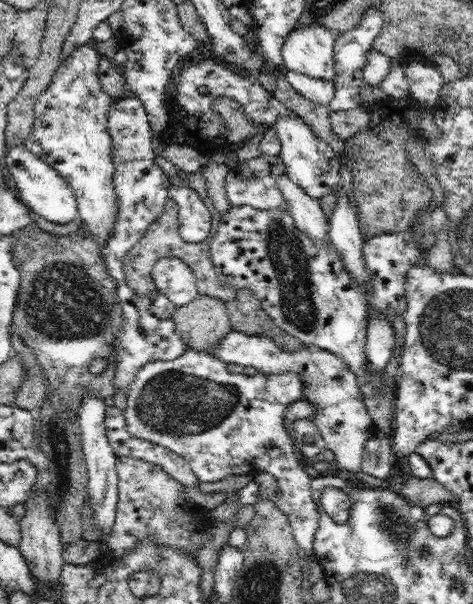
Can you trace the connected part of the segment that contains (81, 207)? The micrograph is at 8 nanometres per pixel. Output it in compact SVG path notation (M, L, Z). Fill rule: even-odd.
M81 44L73 50L73 54L61 63L52 76L49 88L41 94L41 99L35 104L35 120L31 134L25 138L27 150L36 154L55 169L74 190L78 204L78 221L81 221L95 235L99 243L106 246L106 242L114 233L114 220L117 214L117 203L112 178L115 167L112 163L111 137L107 132L108 107L117 99L109 97L100 85L98 66L101 54L98 49L89 44Z

